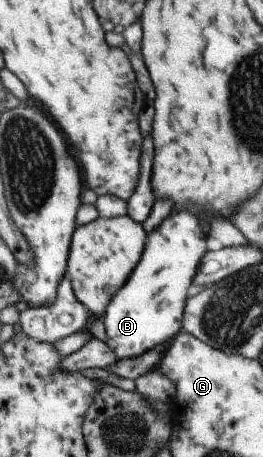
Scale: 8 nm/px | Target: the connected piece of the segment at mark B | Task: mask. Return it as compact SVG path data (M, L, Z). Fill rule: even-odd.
M175 211L169 217L161 221L161 225L146 234L145 245L141 251L141 257L135 269L129 275L129 279L123 283L123 287L113 295L113 299L103 311L101 320L105 329L105 345L111 349L111 353L119 360L137 355L143 355L145 351L167 343L181 327L181 311L187 287L191 283L191 277L197 269L197 263L201 255L205 253L205 237L199 229L197 219L187 211Z

